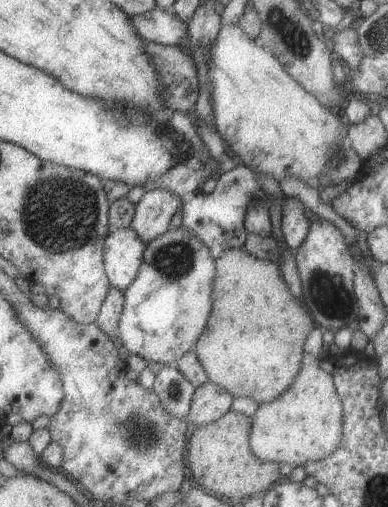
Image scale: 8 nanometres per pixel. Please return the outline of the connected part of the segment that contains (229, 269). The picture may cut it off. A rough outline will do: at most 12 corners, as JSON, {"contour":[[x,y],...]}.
{"contour":[[217,260],[195,352],[235,397],[278,398],[314,324],[276,262]]}

